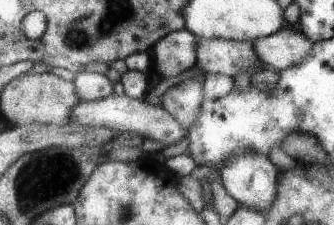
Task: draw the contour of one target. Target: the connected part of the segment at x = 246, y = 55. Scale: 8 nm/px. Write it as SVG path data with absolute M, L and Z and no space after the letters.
M201 36L197 39L197 65L206 72L222 73L233 78L241 71L251 75L268 68L257 53L254 41L207 39Z

